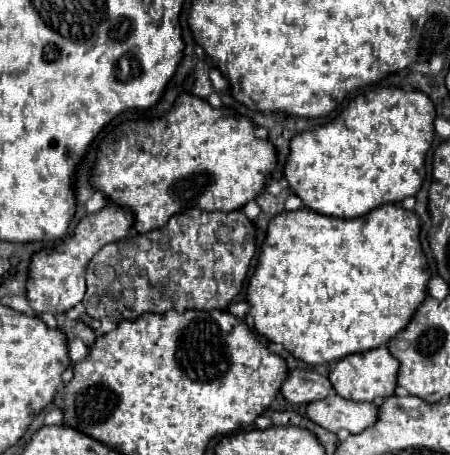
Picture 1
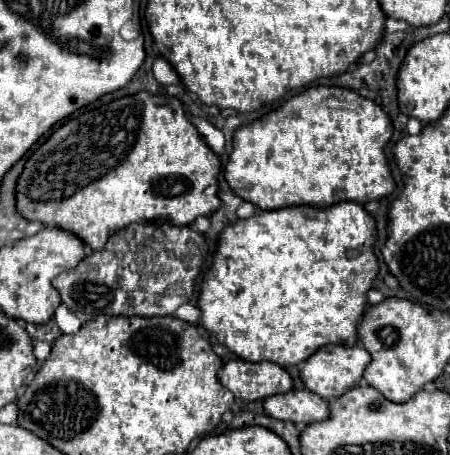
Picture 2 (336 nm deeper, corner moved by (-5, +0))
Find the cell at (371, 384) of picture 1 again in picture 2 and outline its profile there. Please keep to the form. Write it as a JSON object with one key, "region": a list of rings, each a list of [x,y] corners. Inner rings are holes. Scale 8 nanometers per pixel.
{"region":[[[327,344],[323,348],[319,348],[319,352],[315,352],[303,366],[301,370],[301,378],[305,382],[305,386],[319,394],[325,400],[337,400],[341,396],[341,392],[347,392],[349,388],[357,386],[359,380],[363,378],[363,372],[367,368],[367,364],[371,362],[369,352],[363,346],[343,346],[343,344]]]}

